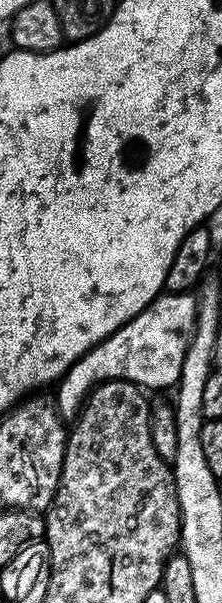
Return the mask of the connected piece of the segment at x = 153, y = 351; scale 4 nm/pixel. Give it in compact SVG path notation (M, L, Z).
M186 291L161 293L146 310L122 324L113 335L105 335L102 342L94 345L81 359L76 359L54 387L54 402L60 418L75 420L89 391L108 379L124 379L141 389L175 388L180 381L182 363L186 361L186 349L196 331L197 302L197 296Z

